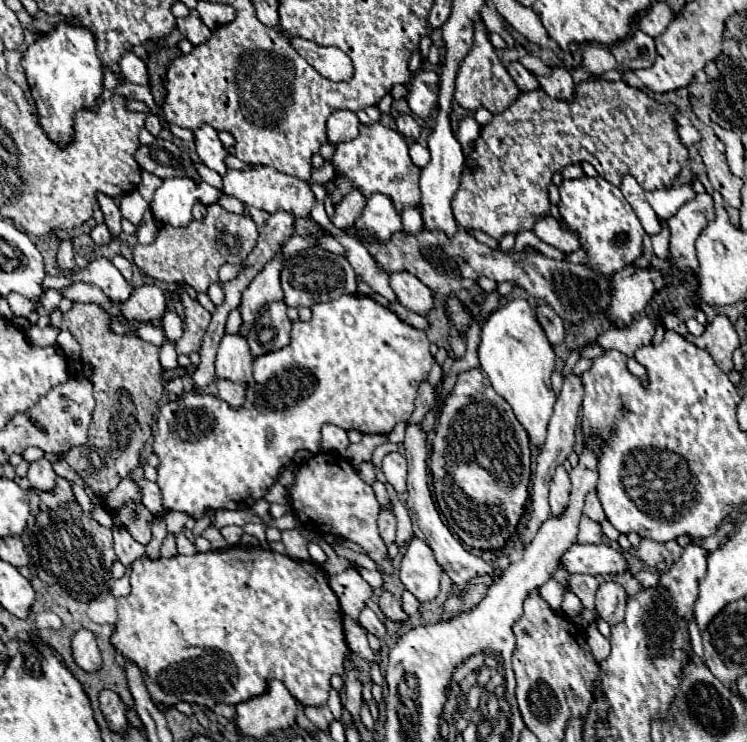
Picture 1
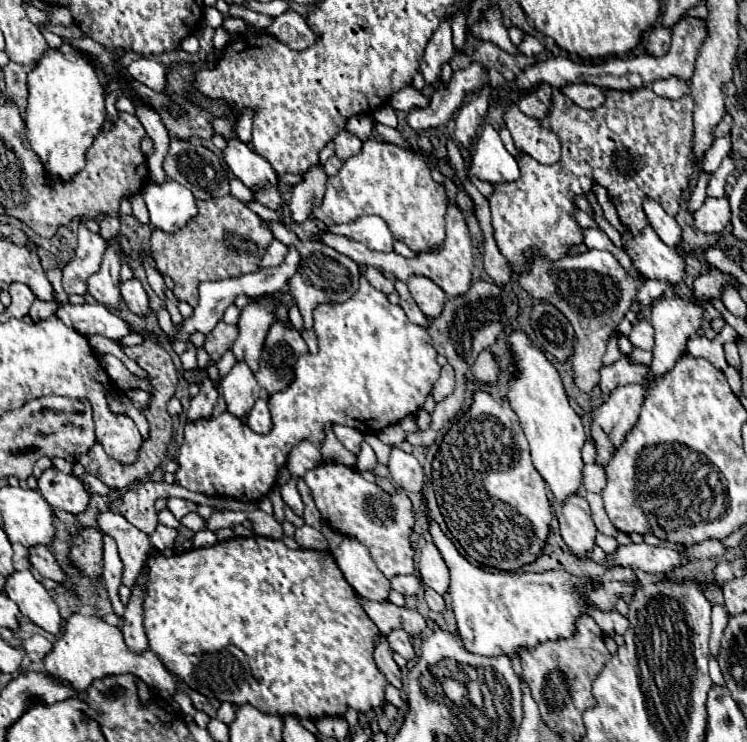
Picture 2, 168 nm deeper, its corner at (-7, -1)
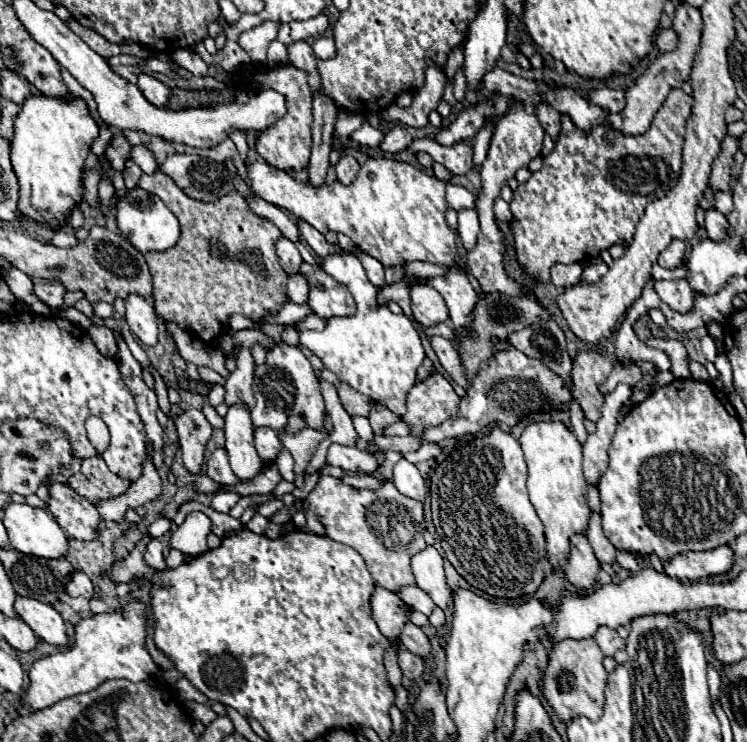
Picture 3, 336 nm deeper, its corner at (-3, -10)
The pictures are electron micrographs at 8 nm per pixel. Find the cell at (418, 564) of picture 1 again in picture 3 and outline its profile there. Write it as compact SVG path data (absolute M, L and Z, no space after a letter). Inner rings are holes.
M426 546L422 552L412 556L412 572L416 584L434 600L436 606L446 610L452 600L452 590L446 584L444 560L434 546Z

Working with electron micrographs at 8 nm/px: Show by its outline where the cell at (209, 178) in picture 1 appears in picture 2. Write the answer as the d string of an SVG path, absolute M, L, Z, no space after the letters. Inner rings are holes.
M230 179L230 193L236 197L236 199L240 199L242 203L248 203L248 201L252 201L252 191L248 189L248 187L244 187L238 179Z

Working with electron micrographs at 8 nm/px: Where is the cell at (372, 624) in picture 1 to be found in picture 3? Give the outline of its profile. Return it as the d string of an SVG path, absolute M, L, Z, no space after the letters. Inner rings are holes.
M402 648L398 652L398 666L402 668L404 676L408 676L412 680L418 680L424 674L424 660L420 656L408 652L406 648Z

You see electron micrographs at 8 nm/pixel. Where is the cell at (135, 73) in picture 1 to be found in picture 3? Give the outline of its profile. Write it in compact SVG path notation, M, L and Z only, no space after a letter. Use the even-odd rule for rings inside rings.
M140 74L137 86L140 88L140 92L144 94L144 98L150 104L158 106L158 108L164 108L168 98L170 98L170 94L172 94L172 90L168 86L164 86L160 80L156 80L156 78L148 76L148 74Z

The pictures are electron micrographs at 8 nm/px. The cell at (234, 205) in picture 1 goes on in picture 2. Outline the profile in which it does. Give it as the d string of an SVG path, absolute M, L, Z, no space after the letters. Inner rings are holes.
M264 219L266 227L272 231L274 239L278 241L286 241L286 243L294 243L300 251L300 265L296 269L296 273L288 279L288 289L292 293L292 299L294 303L298 305L302 317L304 317L305 329L313 328L313 311L316 305L320 303L344 303L346 299L350 299L356 289L358 289L358 283L360 283L360 269L358 269L358 263L352 261L350 257L338 253L336 249L324 245L324 243L318 243L318 241L302 241L298 239L294 233L290 233L282 223L276 223L276 221L268 221Z

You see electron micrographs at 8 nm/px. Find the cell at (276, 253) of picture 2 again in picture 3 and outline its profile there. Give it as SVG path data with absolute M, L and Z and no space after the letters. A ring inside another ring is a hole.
M280 238L280 242L276 244L276 250L278 250L278 258L280 258L280 264L284 266L284 270L288 274L296 274L302 264L302 256L300 256L296 244L290 242L288 238Z

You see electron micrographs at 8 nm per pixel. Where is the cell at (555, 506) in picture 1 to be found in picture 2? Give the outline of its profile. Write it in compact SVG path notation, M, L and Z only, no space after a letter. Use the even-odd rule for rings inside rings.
M572 493L564 503L560 503L556 517L560 523L562 539L570 553L584 557L588 551L592 551L596 527L590 517L588 501L582 495Z

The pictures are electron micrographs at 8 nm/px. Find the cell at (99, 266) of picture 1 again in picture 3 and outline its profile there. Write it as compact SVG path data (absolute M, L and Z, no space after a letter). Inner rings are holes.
M130 294L126 298L126 320L130 330L142 340L146 346L154 346L158 340L158 318L154 308L140 296Z

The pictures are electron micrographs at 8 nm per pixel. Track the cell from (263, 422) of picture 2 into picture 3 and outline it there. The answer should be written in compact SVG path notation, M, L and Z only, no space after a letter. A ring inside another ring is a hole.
M256 428L254 430L254 444L256 444L256 450L260 454L260 458L270 464L278 458L280 450L282 450L282 444L278 440L278 434L270 428Z

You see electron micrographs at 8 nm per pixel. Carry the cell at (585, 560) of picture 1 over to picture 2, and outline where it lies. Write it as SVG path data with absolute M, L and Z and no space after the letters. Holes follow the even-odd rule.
M646 543L618 545L618 549L614 553L608 553L602 561L602 565L606 569L614 569L614 567L634 569L634 567L638 567L642 571L656 573L656 575L664 575L682 563L686 563L686 561L678 549L668 549L668 547L660 547L660 545L650 547Z

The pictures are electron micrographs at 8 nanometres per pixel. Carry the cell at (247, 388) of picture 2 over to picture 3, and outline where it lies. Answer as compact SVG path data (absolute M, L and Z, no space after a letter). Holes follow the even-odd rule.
M242 404L230 406L226 414L226 452L230 458L230 466L240 482L250 482L256 478L264 462L254 448L254 428L250 420L250 412Z

